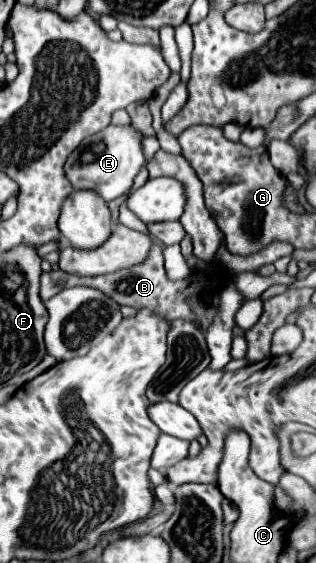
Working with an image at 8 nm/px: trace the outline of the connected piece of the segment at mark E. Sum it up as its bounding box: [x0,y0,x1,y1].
[64,126,144,202]

